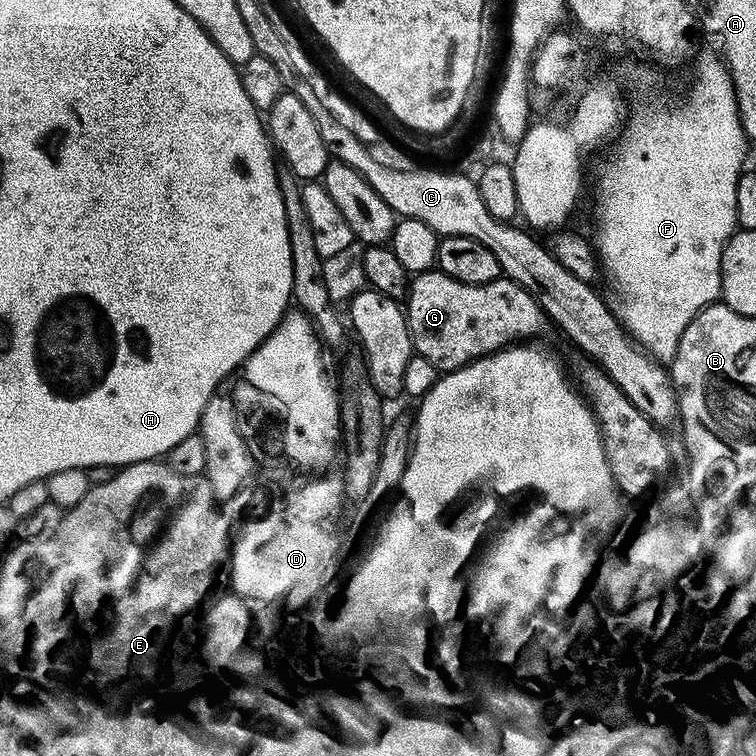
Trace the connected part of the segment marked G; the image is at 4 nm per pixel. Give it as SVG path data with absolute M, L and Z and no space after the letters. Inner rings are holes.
M439 270L417 272L411 277L406 315L413 353L434 362L440 374L465 368L472 360L517 342L531 341L550 324L540 303L513 280L467 284Z

